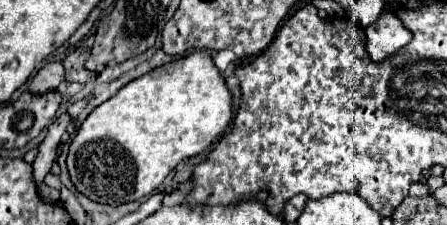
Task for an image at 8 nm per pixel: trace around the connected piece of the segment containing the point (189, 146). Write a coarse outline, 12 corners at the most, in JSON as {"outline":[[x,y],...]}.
{"outline":[[194,51],[86,117],[66,161],[80,193],[160,189],[232,123],[232,93]]}

